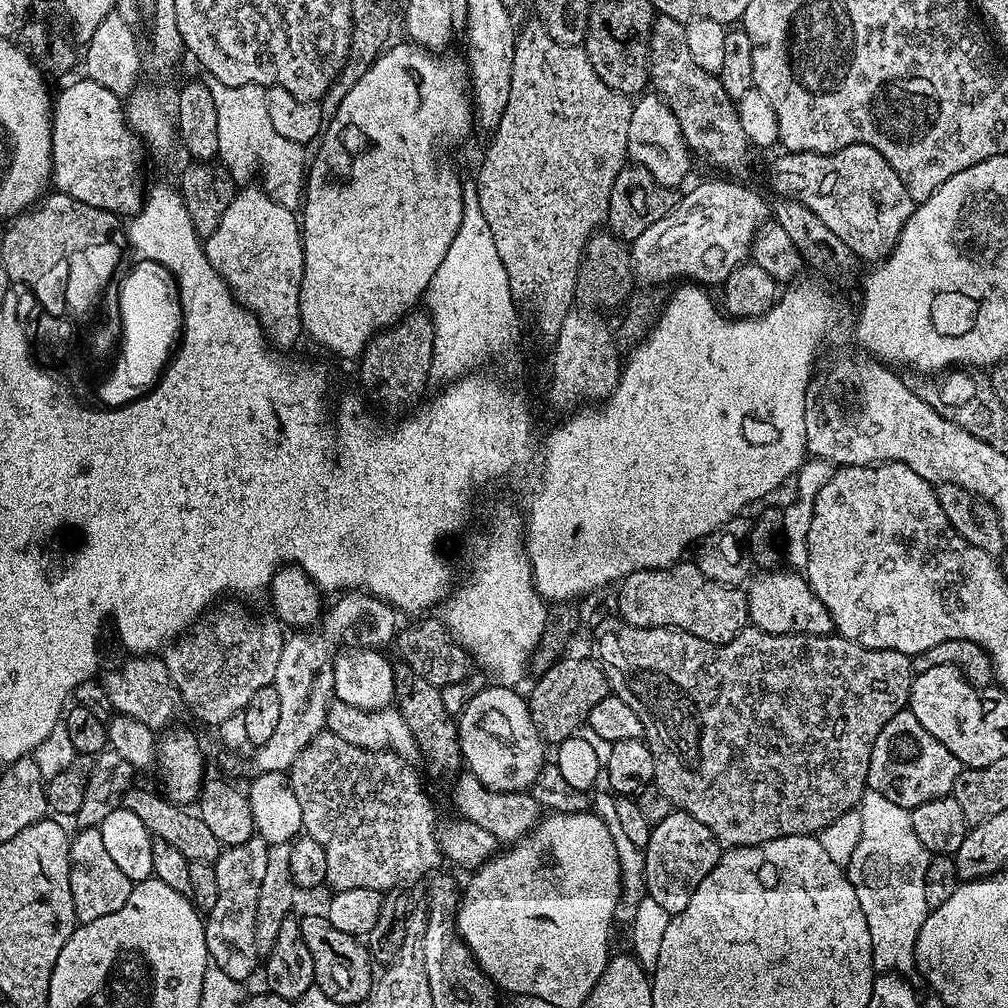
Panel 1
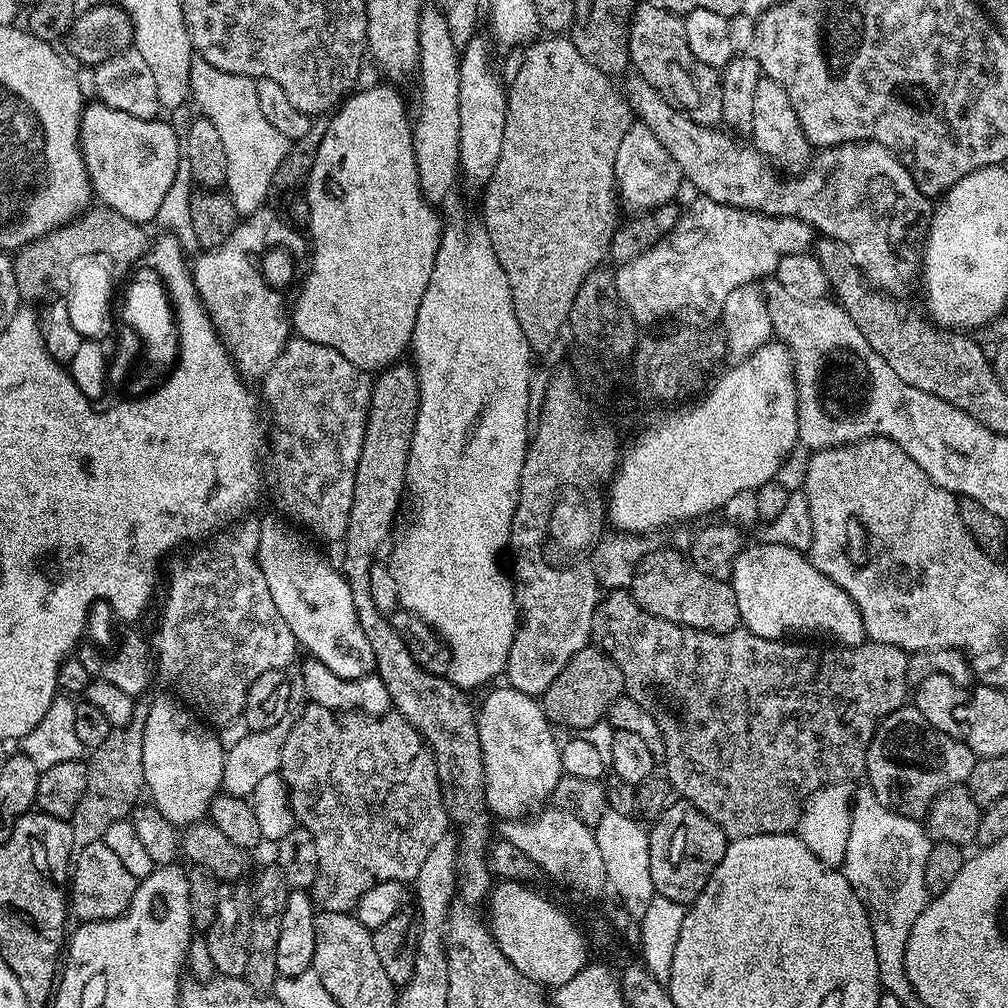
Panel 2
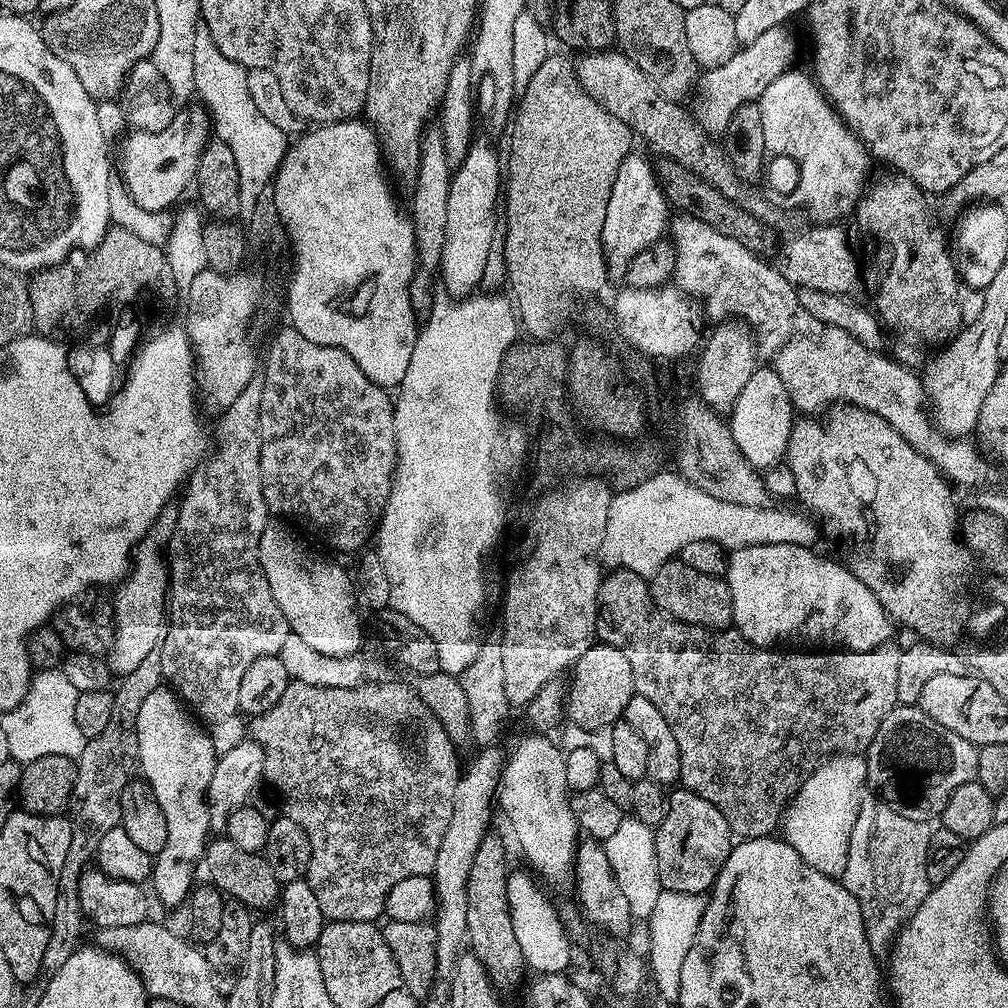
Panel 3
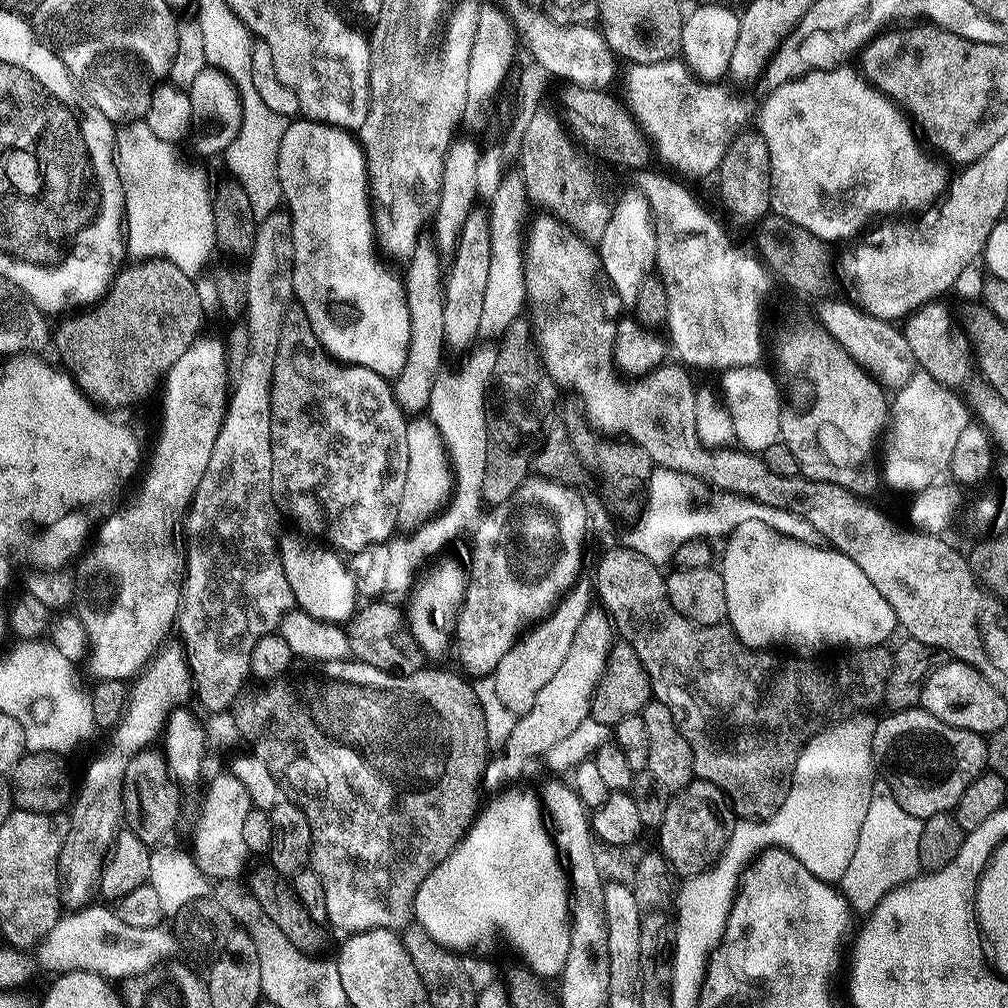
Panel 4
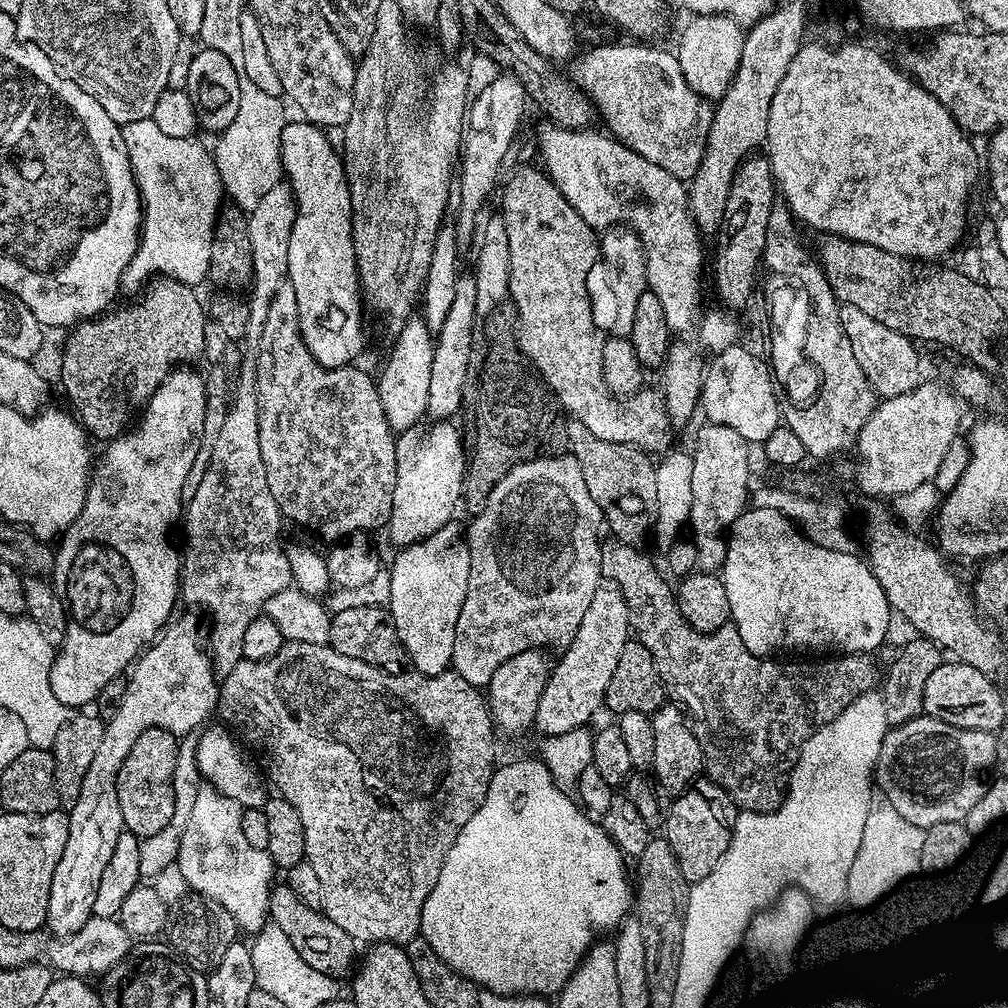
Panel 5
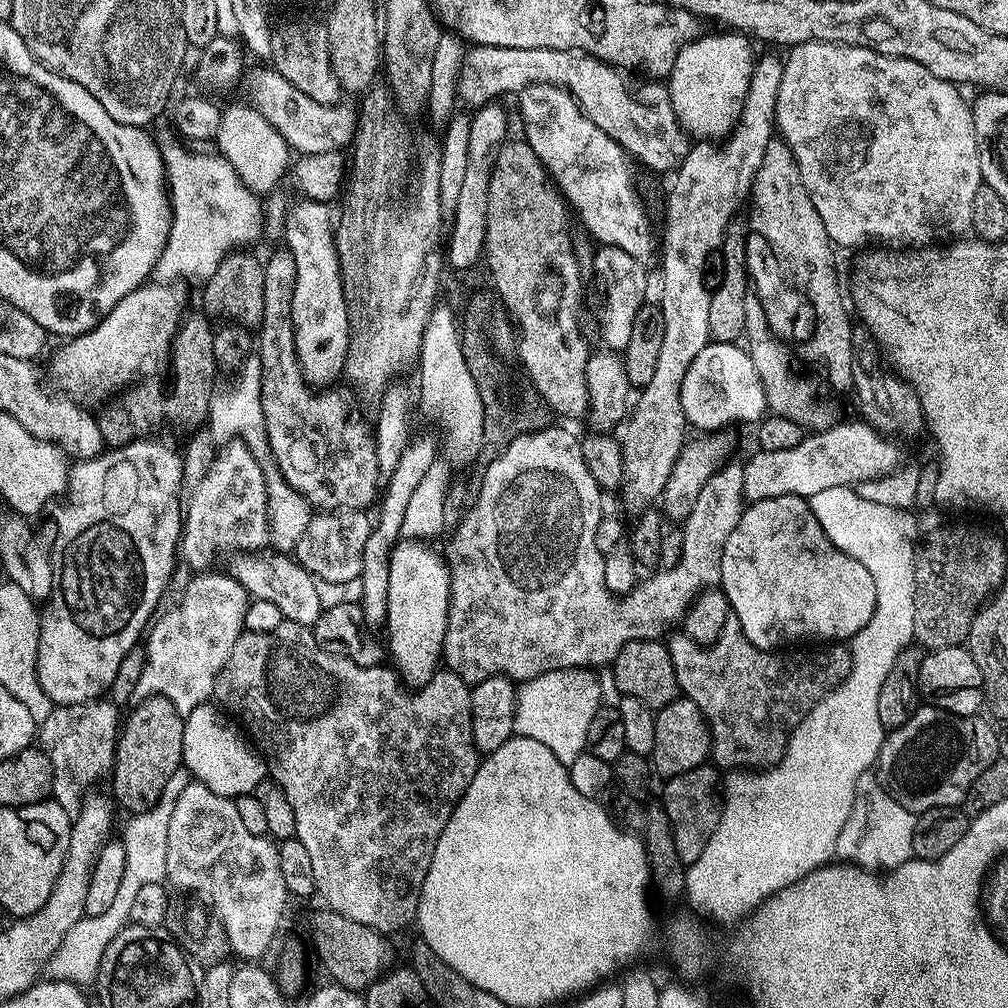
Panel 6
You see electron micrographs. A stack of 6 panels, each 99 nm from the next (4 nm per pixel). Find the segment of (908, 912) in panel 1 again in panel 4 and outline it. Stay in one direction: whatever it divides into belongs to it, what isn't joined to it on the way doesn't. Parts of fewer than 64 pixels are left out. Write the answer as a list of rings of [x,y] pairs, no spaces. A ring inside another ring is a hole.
[[[873,783],[870,807],[866,809],[862,830],[858,830],[858,846],[854,846],[854,858],[850,858],[846,874],[842,874],[838,881],[838,887],[848,899],[848,906],[853,913],[871,914],[895,888],[921,875],[920,843],[923,825],[924,821],[914,814],[906,814],[906,810],[898,806],[887,784]]]

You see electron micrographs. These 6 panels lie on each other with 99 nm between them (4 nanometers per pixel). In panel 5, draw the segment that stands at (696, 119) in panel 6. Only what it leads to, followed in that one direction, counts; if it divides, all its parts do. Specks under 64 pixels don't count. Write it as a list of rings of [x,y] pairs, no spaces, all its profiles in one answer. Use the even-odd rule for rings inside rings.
[[[692,16],[689,24],[685,26],[680,36],[680,45],[674,48],[678,62],[682,66],[682,74],[686,82],[699,96],[709,102],[719,101],[726,94],[730,82],[736,76],[738,58],[742,56],[742,42],[745,29],[737,26],[734,21],[725,16]]]

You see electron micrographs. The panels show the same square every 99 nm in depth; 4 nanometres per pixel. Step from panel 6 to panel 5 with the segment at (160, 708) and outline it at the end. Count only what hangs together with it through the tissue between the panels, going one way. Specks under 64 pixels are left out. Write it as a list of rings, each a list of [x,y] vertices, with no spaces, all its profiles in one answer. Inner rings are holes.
[[[164,728],[143,731],[133,742],[130,753],[118,772],[116,791],[124,827],[140,839],[158,834],[177,815],[176,794],[171,779],[178,766],[178,744],[179,739]]]

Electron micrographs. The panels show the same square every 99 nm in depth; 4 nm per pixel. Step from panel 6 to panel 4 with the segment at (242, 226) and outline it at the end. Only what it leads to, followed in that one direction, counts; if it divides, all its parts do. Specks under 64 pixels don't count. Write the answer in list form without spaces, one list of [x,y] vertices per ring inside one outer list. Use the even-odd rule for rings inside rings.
[[[145,119],[125,121],[115,129],[116,169],[123,190],[125,249],[133,259],[165,259],[174,262],[183,273],[191,276],[203,268],[210,252],[211,226],[213,224],[210,182],[198,170],[186,168],[176,162],[173,145],[161,140]]]

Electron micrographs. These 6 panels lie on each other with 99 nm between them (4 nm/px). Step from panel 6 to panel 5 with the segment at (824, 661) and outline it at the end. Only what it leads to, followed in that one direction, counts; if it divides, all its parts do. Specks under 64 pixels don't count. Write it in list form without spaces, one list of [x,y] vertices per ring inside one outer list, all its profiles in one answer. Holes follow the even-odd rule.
[[[601,543],[601,573],[617,588],[622,590],[628,607],[628,627],[634,633],[658,666],[665,689],[672,692],[677,701],[686,709],[690,723],[704,755],[704,772],[707,779],[720,785],[733,801],[740,806],[756,806],[763,796],[768,796],[776,787],[785,783],[786,777],[796,765],[796,757],[805,740],[821,724],[827,724],[843,710],[855,696],[873,687],[876,664],[871,655],[863,652],[833,655],[833,660],[804,660],[799,664],[792,660],[789,664],[779,664],[768,656],[759,656],[746,650],[742,634],[736,625],[729,622],[718,626],[713,632],[694,630],[680,615],[670,584],[664,581],[665,573],[656,569],[656,564],[648,556],[640,553],[639,547],[630,544]],[[613,544],[613,545],[612,545]],[[620,550],[620,560],[612,555]],[[664,575],[664,576],[663,576]]]

